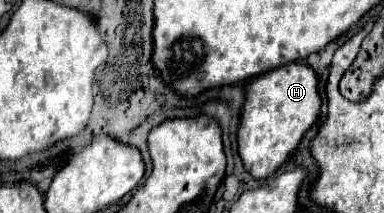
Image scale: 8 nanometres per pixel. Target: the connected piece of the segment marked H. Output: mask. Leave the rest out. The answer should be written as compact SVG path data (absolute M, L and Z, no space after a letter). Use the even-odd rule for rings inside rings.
M288 63L256 77L246 89L246 103L238 129L238 151L246 171L256 179L272 175L298 147L306 131L318 123L320 107L318 77L306 63Z

